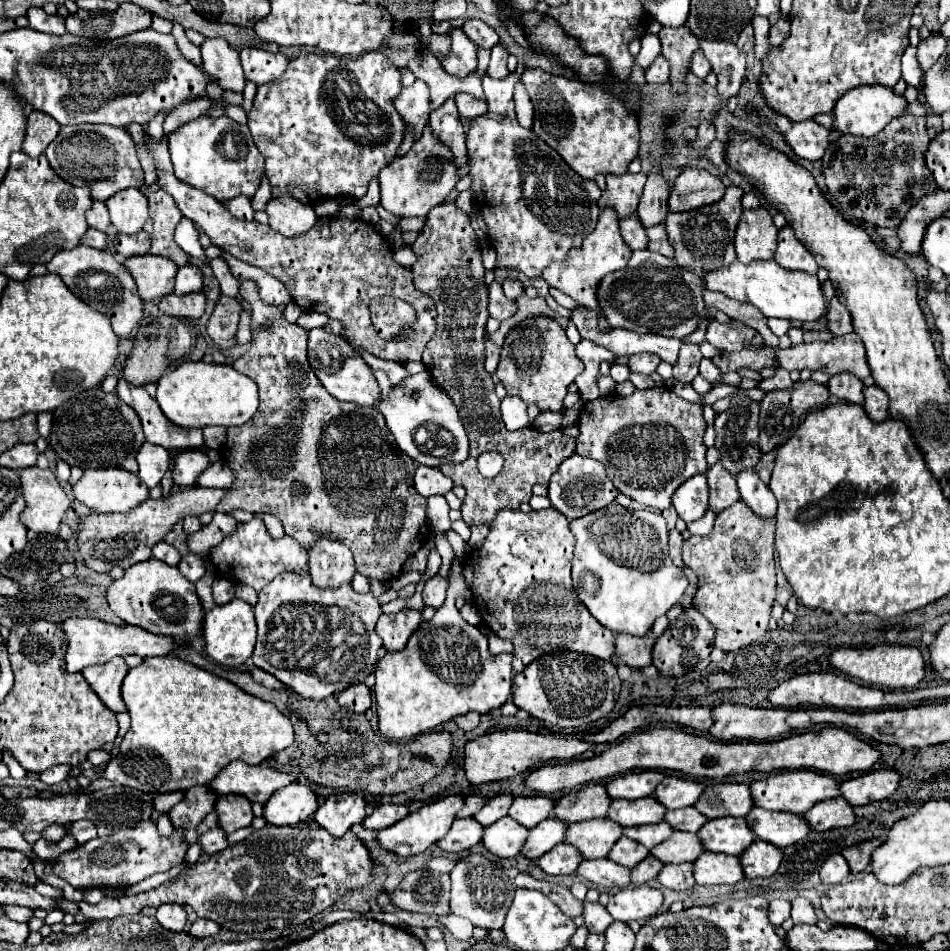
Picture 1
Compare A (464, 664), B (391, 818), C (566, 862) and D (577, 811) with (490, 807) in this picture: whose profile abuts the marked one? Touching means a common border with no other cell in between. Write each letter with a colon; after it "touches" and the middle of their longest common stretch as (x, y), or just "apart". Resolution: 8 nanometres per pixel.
A: apart
B: apart
C: apart
D: apart

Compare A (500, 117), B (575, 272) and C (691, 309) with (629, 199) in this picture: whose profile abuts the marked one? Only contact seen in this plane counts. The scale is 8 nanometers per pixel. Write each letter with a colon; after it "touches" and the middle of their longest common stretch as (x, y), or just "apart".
A: touches (598, 199)
B: touches (612, 210)
C: apart

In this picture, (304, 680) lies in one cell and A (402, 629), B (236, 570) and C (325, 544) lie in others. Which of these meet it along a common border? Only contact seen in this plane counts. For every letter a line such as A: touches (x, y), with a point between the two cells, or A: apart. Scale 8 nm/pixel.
A: touches (375, 630)
B: touches (282, 573)
C: touches (325, 587)

